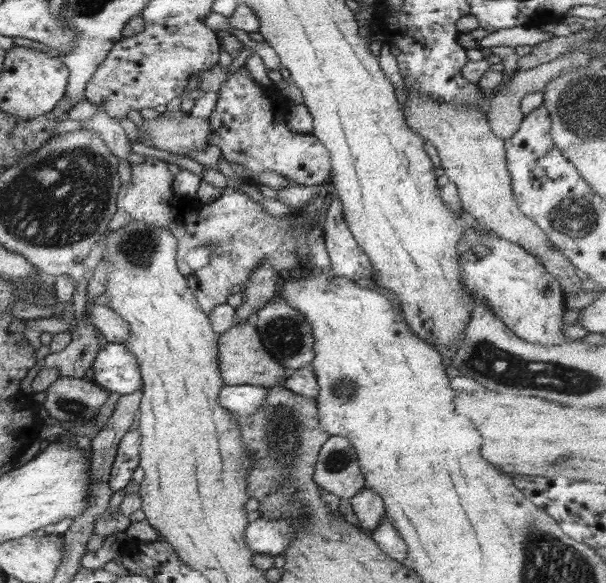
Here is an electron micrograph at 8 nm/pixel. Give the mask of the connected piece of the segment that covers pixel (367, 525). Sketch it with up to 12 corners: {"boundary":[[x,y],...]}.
{"boundary":[[364,487],[350,498],[362,528],[374,531],[385,515],[376,491]]}

